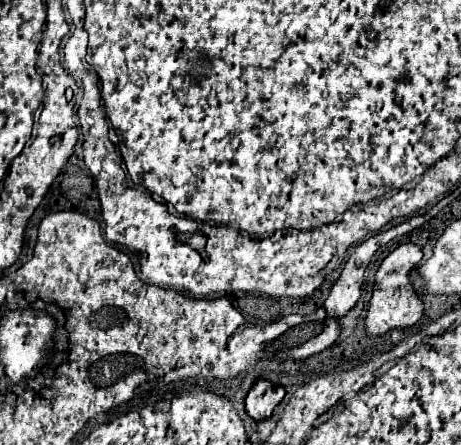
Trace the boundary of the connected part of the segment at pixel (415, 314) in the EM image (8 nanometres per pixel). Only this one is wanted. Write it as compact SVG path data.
M408 243L408 245L400 245L398 249L394 249L380 263L380 267L376 271L376 283L374 283L374 291L372 291L372 299L370 299L370 309L368 309L368 315L364 319L368 337L378 337L378 335L384 335L392 329L412 327L422 317L422 311L424 311L422 301L412 291L410 279L408 279L410 269L416 267L416 263L420 263L420 259L422 259L420 247Z

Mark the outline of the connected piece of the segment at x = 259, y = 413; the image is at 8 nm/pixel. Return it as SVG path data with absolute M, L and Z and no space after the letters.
M256 381L246 397L246 413L254 421L264 421L272 415L274 407L282 401L284 387L272 385L270 381Z

